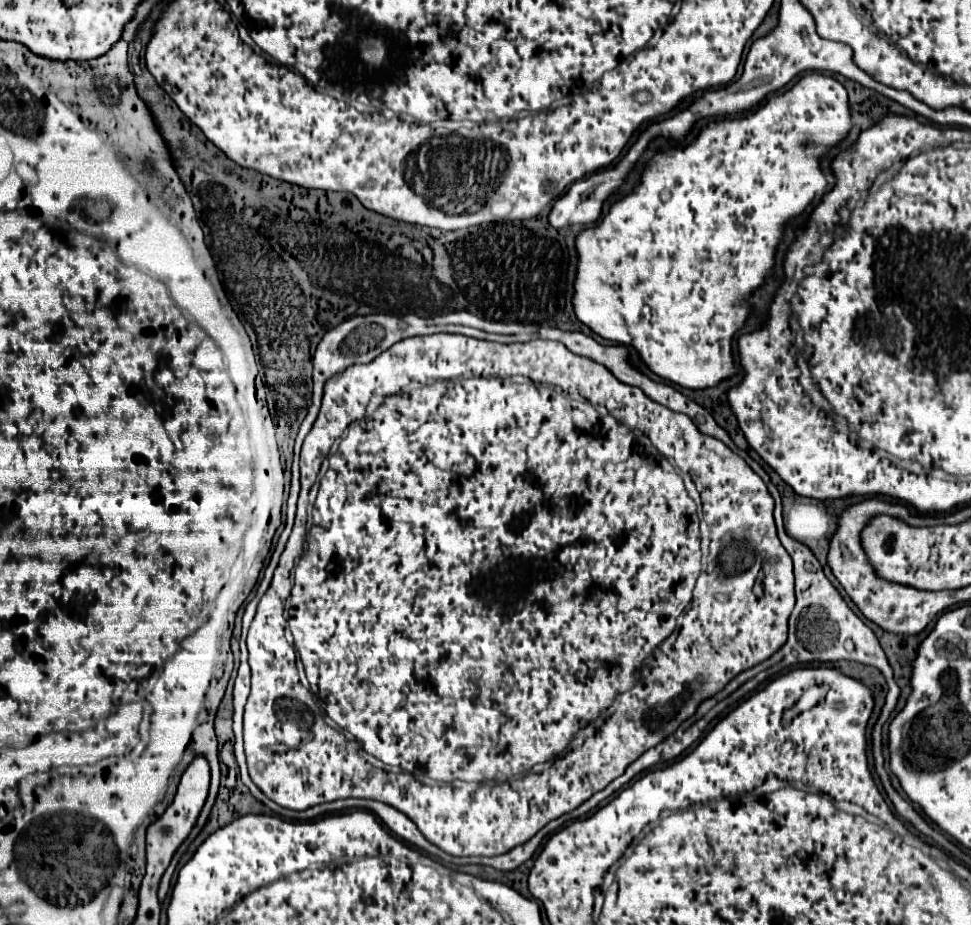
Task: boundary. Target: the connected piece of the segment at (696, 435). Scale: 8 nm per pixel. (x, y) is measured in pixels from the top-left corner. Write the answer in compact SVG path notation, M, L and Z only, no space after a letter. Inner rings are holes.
M435 333L435 335L421 335L421 337L409 337L409 339L403 339L403 341L399 341L399 343L395 343L395 345L393 345L393 347L391 347L391 349L387 349L387 351L383 351L383 353L381 353L381 355L379 355L379 357L375 357L375 361L371 361L371 363L367 363L367 365L351 365L351 369L345 369L345 371L343 371L343 373L337 373L337 375L335 375L335 377L331 377L331 381L327 381L327 385L325 385L325 393L323 393L323 405L321 405L321 411L319 411L319 417L317 417L317 421L315 421L315 425L313 425L313 429L311 429L311 431L309 431L309 435L307 435L307 441L305 441L305 445L303 445L303 449L301 449L301 453L300 453L300 485L301 485L301 489L300 489L300 493L299 493L299 503L297 503L297 519L295 519L295 523L294 523L294 526L293 526L293 530L292 530L292 532L291 532L291 535L290 535L290 537L289 537L289 539L288 539L288 541L287 541L287 544L286 544L286 547L285 547L285 549L284 549L284 551L283 551L283 553L282 553L282 554L281 554L281 556L280 556L280 560L279 560L279 563L278 563L278 566L277 566L277 568L276 568L276 569L275 569L275 571L274 571L274 574L273 574L273 577L272 577L272 581L271 581L271 584L270 584L270 587L269 587L269 589L268 589L268 590L267 590L267 591L266 591L266 593L265 593L265 594L264 594L264 596L263 596L263 597L262 597L262 598L261 598L261 600L260 600L260 602L259 602L259 604L258 604L258 607L257 607L257 611L256 611L256 615L255 615L255 617L254 617L254 619L253 619L253 621L252 621L252 623L251 623L251 629L249 629L249 635L247 635L247 649L249 649L249 665L251 665L251 691L250 691L250 695L249 695L249 701L247 701L247 705L245 705L245 723L243 723L243 733L245 733L245 755L247 755L247 765L249 765L249 775L251 775L251 779L253 779L253 783L255 783L255 785L257 785L257 787L259 787L259 789L261 789L261 791L263 791L263 793L265 793L265 795L267 795L267 797L269 797L269 799L271 799L271 801L275 801L275 803L277 803L277 805L281 805L281 807L287 807L287 809L297 809L297 811L303 811L303 809L309 809L309 807L313 807L313 805L319 805L319 803L327 803L327 801L335 801L335 799L347 799L347 797L357 797L357 799L375 799L375 801L381 801L381 803L387 803L387 805L391 805L391 807L395 807L395 809L399 809L399 811L401 811L401 813L405 813L405 815L407 815L407 817L409 817L409 819L411 819L411 821L413 821L413 823L415 823L415 825L417 825L417 827L419 827L419 831L421 831L421 833L423 833L423 835L425 835L425 837L427 837L427 839L429 839L429 841L431 841L431 843L435 843L435 845L437 845L437 847L439 847L439 849L443 849L443 851L447 851L447 853L451 853L451 855L455 855L455 857L463 857L463 855L483 855L483 857L493 857L493 855L503 855L503 853L507 853L507 851L509 851L509 849L511 849L511 847L517 847L517 845L521 845L521 843L525 843L525 841L529 841L529 839L531 839L531 837L533 837L533 835L535 835L535 833L537 833L537 831L539 831L539 829L543 829L543 827L545 827L545 825L547 825L547 823L549 823L549 821L553 821L553 819L557 819L557 817L561 817L561 815L565 815L565 813L569 813L569 811L573 811L573 809L577 809L577 807L579 807L579 805L581 805L581 803L585 803L585 801L587 801L587 799L589 799L589 797L593 797L593 795L595 795L595 793L597 793L597 791L601 791L601 789L605 789L605 787L607 787L607 785L609 785L609 783L611 783L611 781L613 781L613 779L617 779L617 777L619 777L619 775L621 775L621 773L623 773L623 771L625 771L625 769L627 769L627 767L629 767L629 765L631 765L631 763L633 763L633 761L635 761L635 759L639 759L639 757L641 757L641 755L643 755L643 753L645 753L645 751L647 751L647 749L651 749L651 747L655 747L655 745L659 745L659 743L661 743L661 741L663 741L663 733L671 733L671 729L677 729L677 727L679 727L679 725L681 725L681 723L683 723L683 721L685 721L685 719L687 719L687 717L691 717L691 715L693 715L693 713L695 713L695 709L697 709L697 705L699 705L699 703L701 703L701 701L703 701L703 699L709 699L709 697L713 697L713 695L715 695L715 693L717 693L717 691L721 691L721 689L723 689L723 687L725 687L725 685L727 685L727 683L729 683L729 681L731 681L731 679L733 679L733 677L735 677L735 675L739 675L739 673L741 673L741 671L745 671L745 669L751 669L751 667L755 667L755 665L757 665L757 663L761 663L761 661L765 661L765 659L767 659L767 657L771 657L771 655L773 655L773 653L775 653L775 651L777 651L777 649L779 649L779 647L781 647L781 645L783 645L783 643L785 643L785 641L787 641L787 619L789 619L789 615L791 615L791 609L793 609L793 607L795 607L795 591L794 591L794 573L793 573L793 563L792 563L792 559L791 559L791 557L789 557L789 553L787 553L787 551L785 551L785 549L783 549L783 545L781 545L781 541L779 541L779 539L777 539L777 531L775 531L775 521L773 521L773 497L771 497L771 495L769 495L769 491L767 491L767 487L765 487L765 483L763 483L763 479L761 479L761 477L759 477L759 475L757 475L757 473L753 473L753 469L751 469L751 467L749 467L749 465L747 465L747 463L745 463L745 461L743 461L743 459L741 459L741 457L739 457L739 455L737 455L737 453L733 453L733 451L731 451L731 449L729 449L729 447L727 447L727 445L725 445L725 443L719 443L719 441L717 441L717 439L715 439L715 437L707 437L707 435L705 435L705 433L699 433L699 429L695 429L695 425L693 425L693 421L691 421L691 419L689 419L689 417L687 417L687 415L679 415L679 413L675 413L675 411L667 411L667 407L663 407L663 405L659 405L659 403L655 403L655 401L651 401L651 399L649 399L649 397L647 397L647 395L645 395L645 393L643 393L643 391L639 391L639 389L635 389L635 387L631 387L631 385L623 385L623 383L619 383L619 381L617 381L617 379L615 379L615 377L613 377L613 373L611 373L611 371L609 371L609 369L607 369L607 367L603 367L603 365L599 365L599 363L595 363L595 361L591 361L591 359L585 359L585 357L581 357L581 355L573 355L573 353L571 353L571 351L569 351L569 349L567 349L567 347L565 347L565 345L561 345L561 343L557 343L557 341L543 341L543 339L535 339L535 341L529 341L529 343L509 343L509 345L505 345L505 343L491 343L491 341L479 341L479 339L473 339L473 337L465 337L465 335L453 335L453 333ZM375 395L379 395L379 397L383 397L383 403L381 403L381 405L379 405L379 407L377 407L377 409L375 409L375 411L373 411L373 415L369 415L369 417L365 417L365 409L367 409L367 405L369 405L369 401L371 401L371 399L373 399L373 397L375 397ZM635 429L643 429L643 433L645 433L645 435L647 435L647 437L649 437L649 439L651 439L651 441L653 441L653 443L655 443L655 445L653 445L653 447L647 447L647 445L645 445L645 443L643 443L643 441L641 441L641 439L639 439L639 437L637 437L637 435L635 435ZM339 437L341 437L341 443L339 443L339 449L337 449L337 453L335 453L335 455L331 455L331 459L329 459L329 469L327 469L327 473L325 473L325 475L323 475L323 479L321 479L321 483L319 483L319 493L317 493L317 499L315 499L315 505L313 505L313 523L311 523L311 529L309 529L309 533L307 533L307 532L308 532L308 530L307 530L307 526L306 526L306 525L307 525L307 509L309 509L309 489L311 489L311 487L313 487L313 483L315 483L315 482L316 482L316 480L318 480L318 473L319 473L319 467L321 467L321 463L323 463L323 459L325 459L325 457L327 457L327 453L329 453L329 447L331 447L331 443L333 443L333 441L335 441L335 439L339 439ZM675 465L679 465L679 469L681 469L681 471L687 471L687 473L689 473L689 475L691 475L691 479L693 479L693 483L695 483L695 485L697 485L697 491L699 491L699 493L701 493L701 499L703 499L703 513L705 513L705 521L707 521L707 525L709 525L709 527L711 527L711 540L710 540L710 559L711 559L711 560L712 560L712 561L716 561L716 559L719 559L719 561L717 561L717 567L715 567L715 569L716 569L716 570L713 570L713 574L707 574L707 572L706 572L706 571L704 571L704 573L703 573L703 574L701 574L701 573L702 573L702 571L703 571L703 570L702 570L702 563L701 563L701 561L703 561L703 555L702 555L702 553L701 553L701 533L699 533L699 517L697 517L697 505L695 505L695 501L693 501L693 499L691 499L691 497L689 497L689 495L687 495L687 489L685 489L685 485L683 485L683 479L681 479L681 475L679 475L679 473L677 473L677 471L675 471ZM305 537L307 537L307 549L305 549L305 555L303 555L303 557L301 557L301 559L299 559L299 563L297 563L297 567L295 567L295 562L296 562L296 560L297 560L297 559L298 559L298 558L299 558L299 557L300 557L300 553L304 553L304 549L303 549L303 541L305 541ZM294 567L295 567L295 585L293 585L293 589L291 589L291 581L290 581L290 580L289 580L289 578L290 578L290 573L291 573L291 571L292 571L292 568L294 568ZM705 592L707 592L707 593L708 593L708 607L707 607L707 605L705 605L705 607L695 607L695 605L693 605L693 607L691 607L691 609L689 609L689 611L687 611L687 612L686 612L686 615L685 615L685 622L683 622L683 625L681 625L681 631L679 631L679 637L677 637L677 641L675 641L675 647L673 647L673 653L671 653L671 655L663 655L663 653L661 653L661 651L659 651L659 647L661 647L661 643L663 643L663 641L665 641L665 639L667 639L667 637L669 637L669 635L671 635L671 633L673 633L673 631L675 631L675 627L677 627L677 625L675 625L675 623L677 623L677 617L679 617L679 615L681 615L681 613L683 613L683 611L685 611L685 607L687 607L687 605L689 605L689 603L691 603L691 599L693 599L693 604L695 604L695 601L696 601L696 605L701 605L701 603L702 603L702 602L700 602L700 601L702 601L702 600L701 600L701 599L702 599L702 596L703 596L703 595L705 595ZM290 593L291 593L291 603L289 603L289 621L287 621L287 623L289 623L289 631L291 631L291 635L293 635L293 639L295 639L295 649L293 649L293 647L291 647L291 645L289 645L289 643L287 643L287 641L285 641L285 618L284 618L284 616L283 616L283 614L284 614L284 610L285 610L285 604L286 604L286 601L287 601L287 599L288 599L288 597L289 597L289 596L290 596ZM343 619L345 619L345 623L347 623L347 627L349 627L349 629L351 629L351 631L349 631L349 635L347 635L347 633L345 633L345 631L343 631L343 629L345 629L345 627L343 627ZM295 651L297 651L297 655L299 655L299 657L301 657L301 661L303 661L303 665L305 665L305 675L307 675L307 681L309 681L309 685L311 685L311 691L309 691L309 689L305 689L305 687L303 687L303 685L301 685L301 681L299 681L299 675L297 675L297 667L295 667ZM635 671L639 671L639 673L641 673L641 675L639 675L639 679L637 679L637 681L635 681L635 683L633 683L633 687L629 687L629 689L627 689L627 691L623 691L623 693L621 693L621 675L627 675L627 677L629 677L629 675L633 675L633 677L629 677L629 681L631 681L631 679L635 679ZM315 701L319 701L319 705L323 705L323 711L325 711L325 713L327 713L327 715L329 715L329 717L331 717L331 719L335 719L335 723L337 723L337 725L339 725L339 727L341 727L341 729L343 729L343 731L347 731L347 733L351 733L351 735L353 735L353 739L351 739L351 741L349 741L349 739L347 739L347 737L345 737L345 735L343 735L343 731L335 731L335 729L331 729L331 727L327 727L327 725L325 725L325 721L323 721L323 717L321 717L321 709L319 709L319 705L317 705L317 703L315 703ZM583 727L589 727L589 729L587 729L587 737L585 737L585 743L583 743L583 745L579 745L579 747L575 747L575 749L571 749L571 751L569 751L569 753L565 753L565 751L567 751L567 747L569 747L569 745L571 745L571 741L573 741L573 739L575 739L575 737L577 737L577 733L579 733L579 731L581 731L581 729L583 729ZM361 749L363 749L363 751L365 751L365 753L369 753L369 755L373 755L373 757L375 757L375 759L379 759L379 761L383 761L383 763L385 763L385 765L389 765L389 767L399 767L399 771L397 771L397 773L391 773L391 771L385 771L385 769L377 769L377 767L373 767L373 765L371 765L371 763L369 763L369 761L365 761L365 759L363 759L363 757L361 757L361 755L359 755L359 751L361 751ZM537 763L547 763L547 769L545 769L545 773L539 773L539 775L531 775L531 769L533 769L533 767L535 767L535 765L537 765ZM417 771L423 771L423 773L425 773L425 775L427 775L427 777L429 777L429 779L431 779L431 781L429 781L429 783L423 783L423 781L419 781L419 779L415 779L415 775L413 775L413 773L417 773Z

